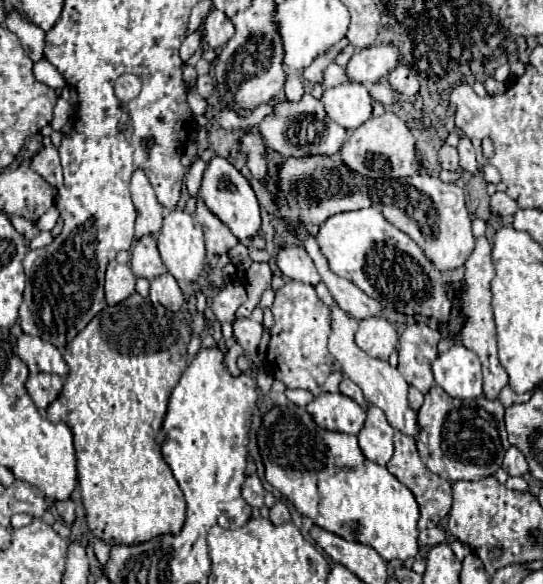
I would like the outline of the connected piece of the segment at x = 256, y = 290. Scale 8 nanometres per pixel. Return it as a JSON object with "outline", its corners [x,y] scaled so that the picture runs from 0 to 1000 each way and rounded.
{"outline":[[[466,449],[464,454],[460,454],[460,461],[453,464],[453,471],[457,471],[457,488],[453,488],[457,512],[453,512],[453,519],[442,522],[442,529],[438,529],[438,536],[435,536],[438,546],[460,543],[464,529],[475,526],[483,502],[497,491],[497,478],[501,478],[501,464],[497,464],[494,450]]]}

